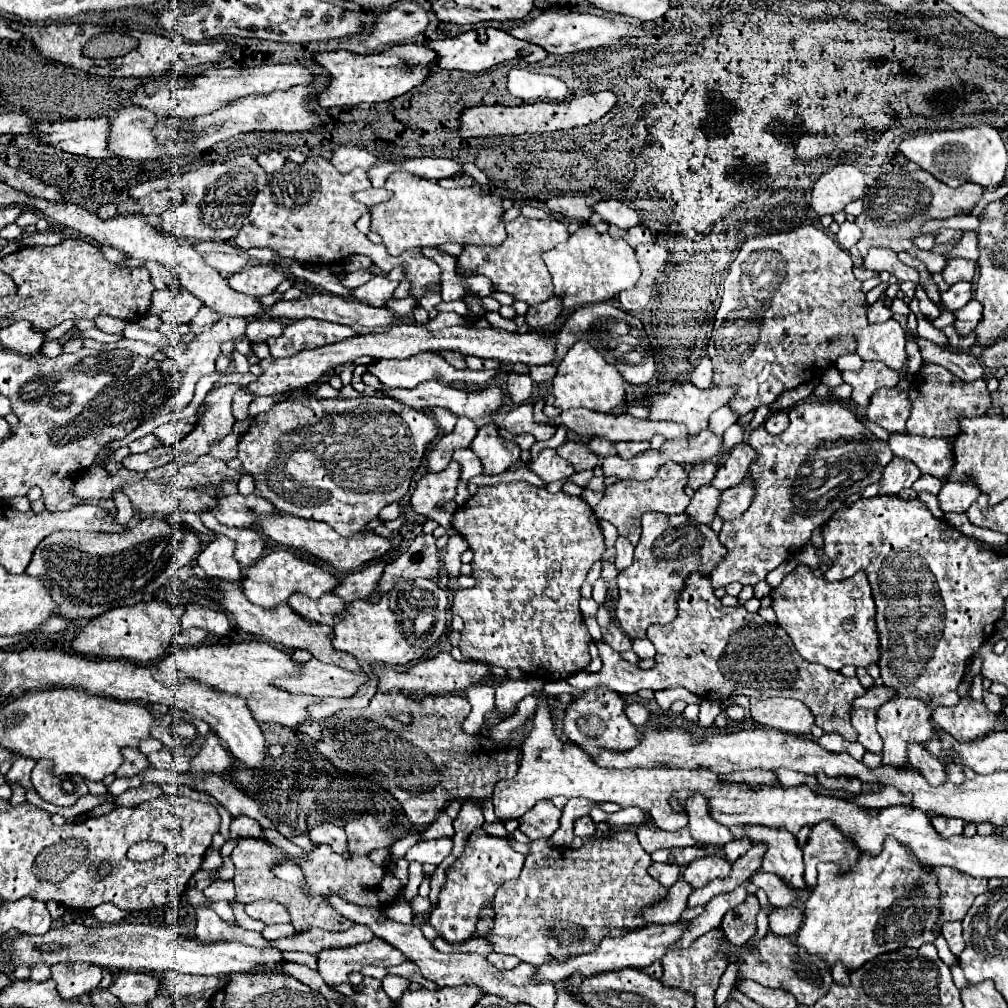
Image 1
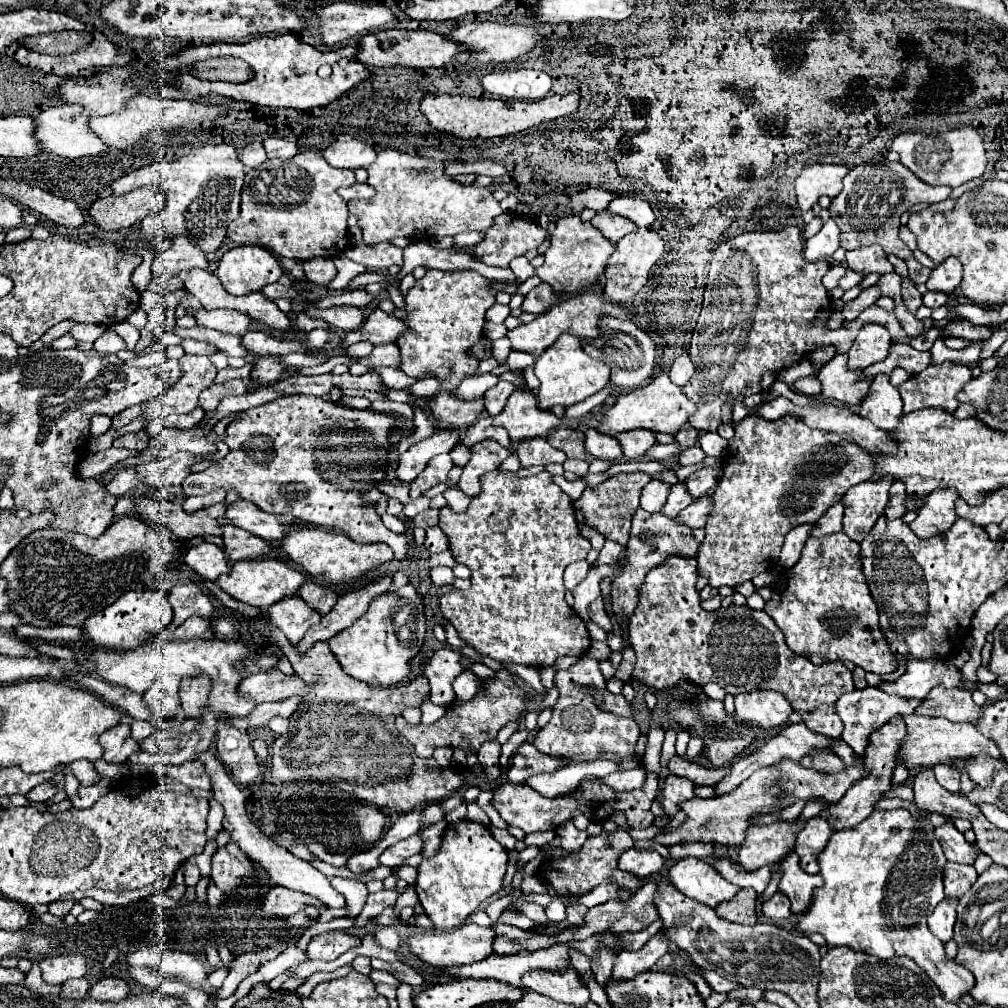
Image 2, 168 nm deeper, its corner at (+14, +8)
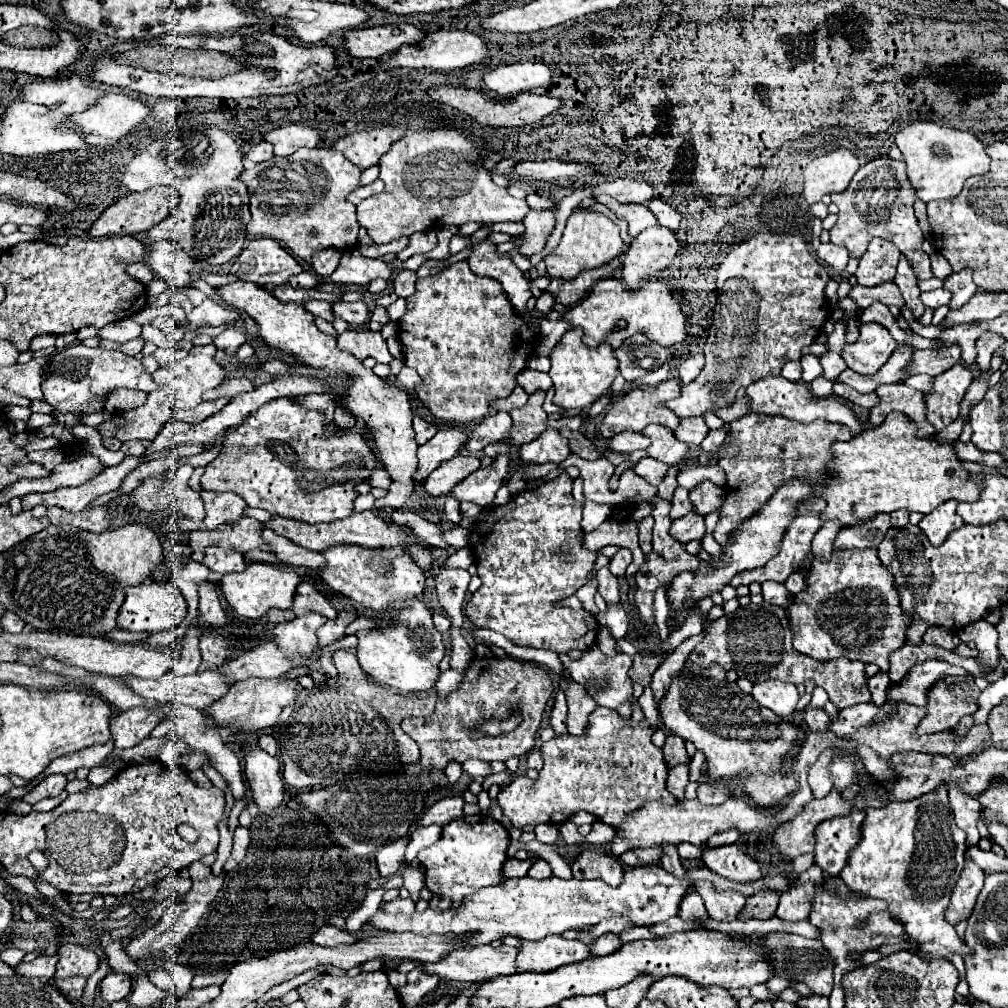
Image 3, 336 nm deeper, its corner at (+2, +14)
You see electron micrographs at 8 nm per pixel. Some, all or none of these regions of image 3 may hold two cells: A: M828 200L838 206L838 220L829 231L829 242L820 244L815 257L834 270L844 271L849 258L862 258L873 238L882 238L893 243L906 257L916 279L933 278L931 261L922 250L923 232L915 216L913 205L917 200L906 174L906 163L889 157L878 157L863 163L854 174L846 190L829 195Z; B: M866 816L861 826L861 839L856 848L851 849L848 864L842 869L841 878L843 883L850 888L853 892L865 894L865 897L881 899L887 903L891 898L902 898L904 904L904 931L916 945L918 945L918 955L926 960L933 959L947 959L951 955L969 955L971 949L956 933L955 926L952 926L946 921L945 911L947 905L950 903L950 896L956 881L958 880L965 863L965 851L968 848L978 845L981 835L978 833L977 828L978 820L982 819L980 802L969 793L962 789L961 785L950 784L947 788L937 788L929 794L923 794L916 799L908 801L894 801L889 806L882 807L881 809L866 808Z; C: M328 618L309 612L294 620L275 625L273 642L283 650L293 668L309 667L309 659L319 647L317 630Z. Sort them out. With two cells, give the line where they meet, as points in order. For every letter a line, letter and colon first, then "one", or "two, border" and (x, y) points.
A: two, border (829, 242), (832, 241), (838, 245), (842, 244), (849, 257)
B: two, border (946, 788), (954, 822), (966, 834), (965, 846), (967, 848)
C: one

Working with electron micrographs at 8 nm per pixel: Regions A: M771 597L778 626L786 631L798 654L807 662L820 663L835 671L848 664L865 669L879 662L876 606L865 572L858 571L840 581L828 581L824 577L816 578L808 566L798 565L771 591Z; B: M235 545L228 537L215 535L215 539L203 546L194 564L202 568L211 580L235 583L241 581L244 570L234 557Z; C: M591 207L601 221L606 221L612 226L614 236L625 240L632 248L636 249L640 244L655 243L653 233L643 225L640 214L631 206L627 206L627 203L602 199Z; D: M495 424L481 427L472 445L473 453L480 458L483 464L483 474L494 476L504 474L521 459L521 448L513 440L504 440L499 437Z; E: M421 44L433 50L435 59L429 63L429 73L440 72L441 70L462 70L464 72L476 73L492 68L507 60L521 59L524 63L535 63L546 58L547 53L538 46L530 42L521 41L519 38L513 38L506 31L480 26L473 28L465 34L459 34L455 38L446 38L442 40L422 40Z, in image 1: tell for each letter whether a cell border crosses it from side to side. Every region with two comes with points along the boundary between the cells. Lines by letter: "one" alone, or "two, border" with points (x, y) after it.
A: one
B: one
C: two, border (642, 225), (634, 225), (627, 229), (612, 226)
D: one
E: one

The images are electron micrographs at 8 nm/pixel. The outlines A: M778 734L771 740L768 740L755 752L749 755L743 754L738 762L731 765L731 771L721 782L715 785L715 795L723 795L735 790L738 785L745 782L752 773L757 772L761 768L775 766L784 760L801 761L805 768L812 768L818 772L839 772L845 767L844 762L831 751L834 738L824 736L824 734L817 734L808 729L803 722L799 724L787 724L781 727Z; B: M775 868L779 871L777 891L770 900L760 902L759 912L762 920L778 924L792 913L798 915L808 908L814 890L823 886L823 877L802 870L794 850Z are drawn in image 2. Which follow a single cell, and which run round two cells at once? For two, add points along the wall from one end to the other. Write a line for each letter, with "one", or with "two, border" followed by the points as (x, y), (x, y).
A: two, border (830, 751), (813, 750), (800, 760)
B: two, border (777, 891), (781, 891), (786, 896), (790, 903), (790, 909), (793, 912)

